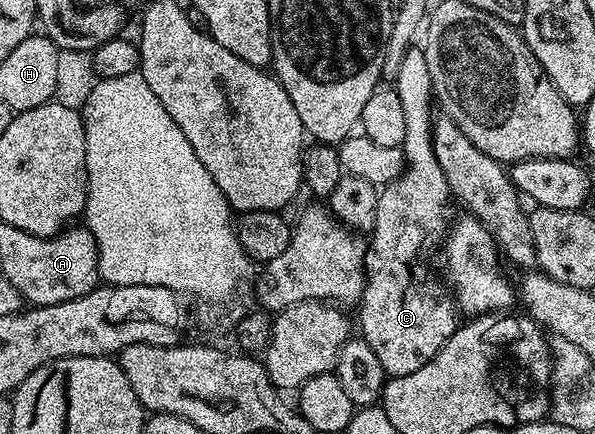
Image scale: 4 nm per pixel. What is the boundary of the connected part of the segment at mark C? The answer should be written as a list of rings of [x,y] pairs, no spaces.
[[[412,45],[411,49],[405,52],[405,56],[401,60],[401,68],[397,70],[397,76],[393,79],[393,88],[405,111],[405,140],[402,144],[405,165],[403,174],[397,180],[382,187],[379,192],[375,227],[369,231],[363,296],[357,303],[357,311],[359,310],[357,330],[365,340],[365,344],[369,344],[369,348],[373,348],[381,368],[385,368],[387,375],[396,378],[397,376],[409,376],[409,372],[417,372],[417,368],[421,368],[421,364],[429,364],[429,360],[433,360],[433,356],[437,356],[437,352],[455,334],[457,307],[454,297],[442,285],[440,285],[441,287],[434,286],[433,283],[423,279],[427,274],[426,268],[423,267],[423,257],[435,245],[438,247],[444,241],[445,231],[449,226],[447,201],[450,203],[453,195],[445,180],[445,172],[441,172],[441,164],[437,164],[437,156],[433,152],[433,140],[431,139],[433,91],[429,76],[429,64],[425,60],[422,45]]]

